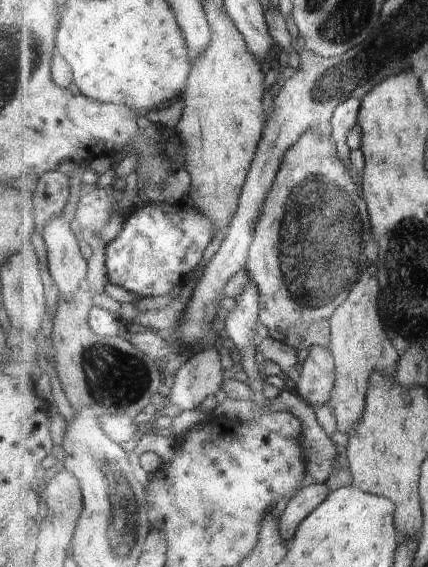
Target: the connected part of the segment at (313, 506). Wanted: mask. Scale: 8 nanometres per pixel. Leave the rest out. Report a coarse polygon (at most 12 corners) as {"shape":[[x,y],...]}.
{"shape":[[309,481],[281,516],[290,543],[301,524],[329,499],[329,484]]}

